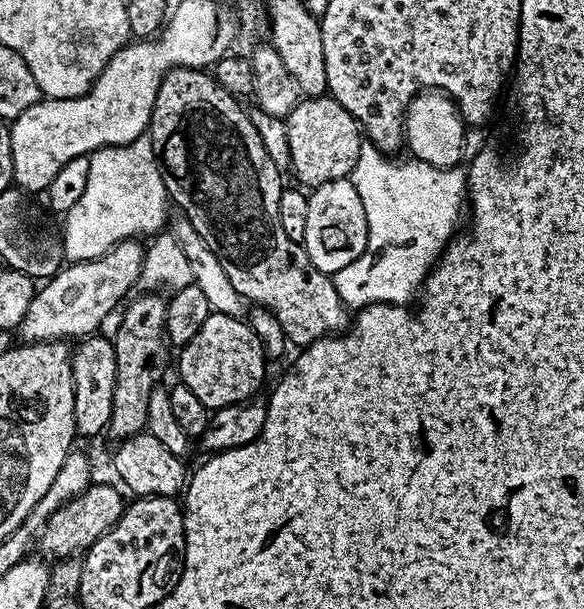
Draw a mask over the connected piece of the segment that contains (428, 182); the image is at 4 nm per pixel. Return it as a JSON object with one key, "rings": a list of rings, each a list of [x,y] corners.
{"rings":[[[365,141],[357,148],[357,160],[351,172],[351,180],[359,201],[363,203],[363,213],[370,223],[367,229],[365,252],[347,269],[339,269],[332,275],[333,284],[346,308],[360,309],[370,307],[372,303],[391,303],[405,305],[409,298],[418,294],[426,275],[433,269],[434,263],[441,257],[442,251],[449,245],[458,230],[457,218],[467,199],[467,171],[464,166],[430,167],[426,163],[408,161],[396,163],[393,157]]]}

